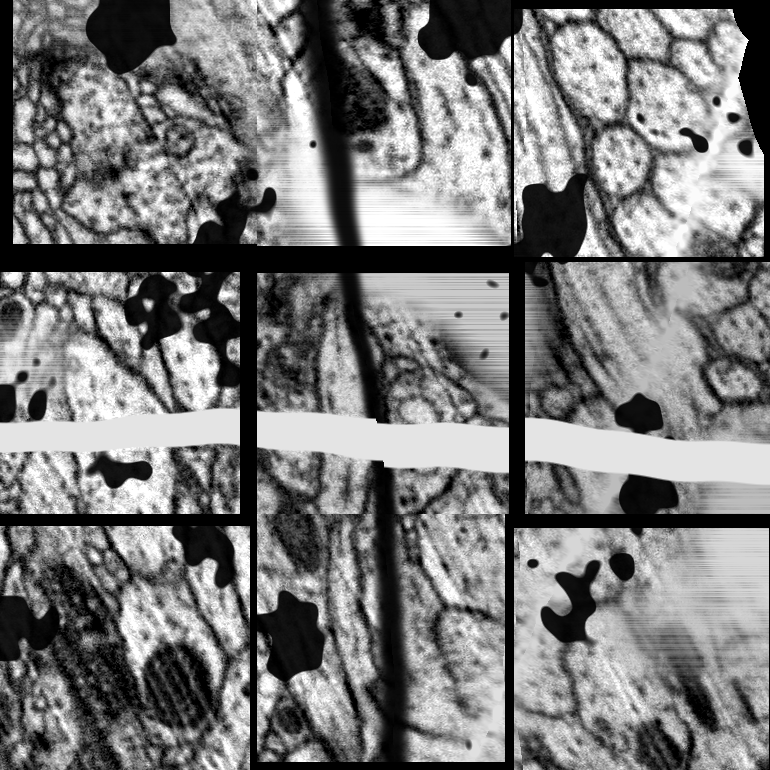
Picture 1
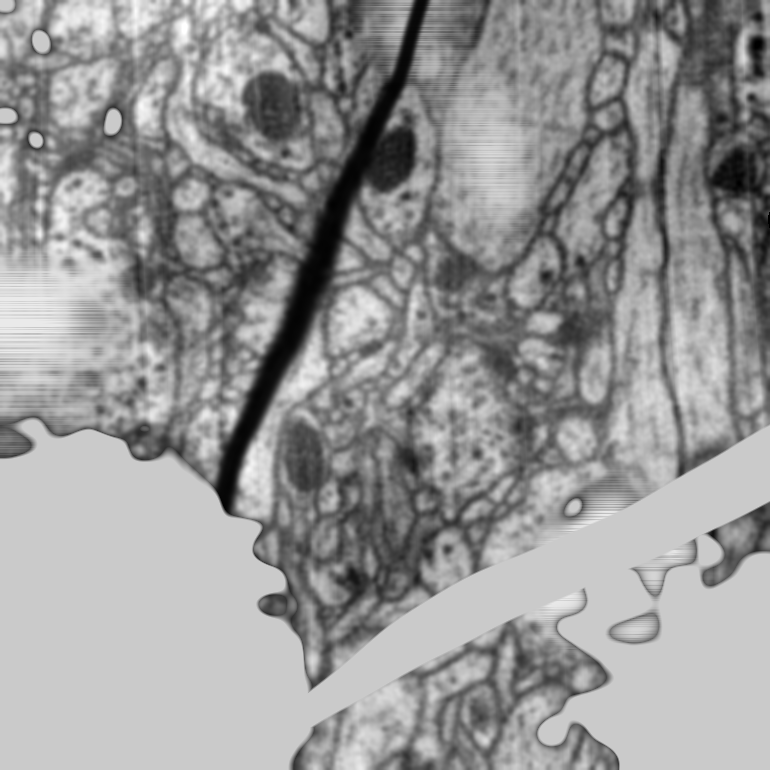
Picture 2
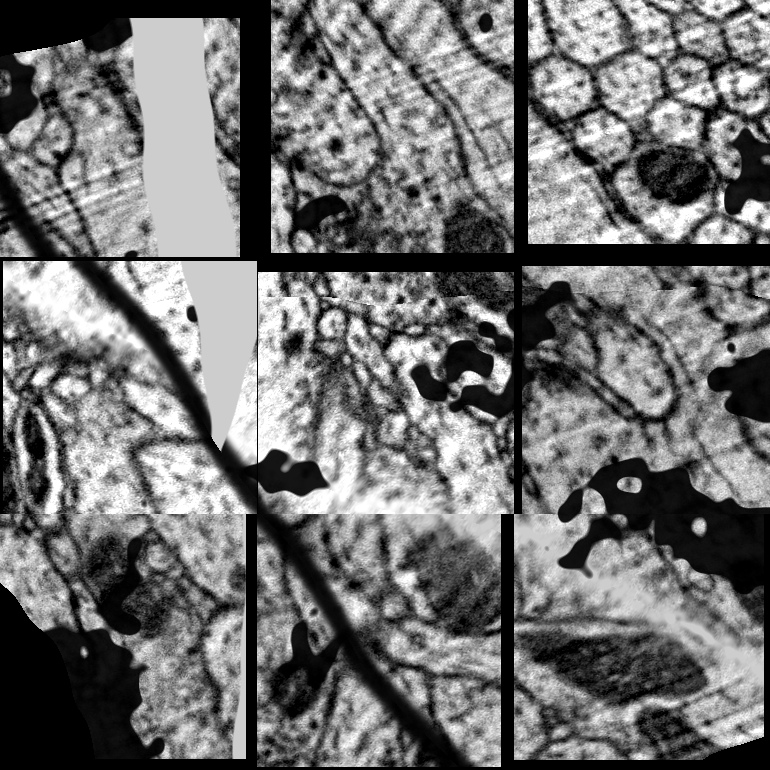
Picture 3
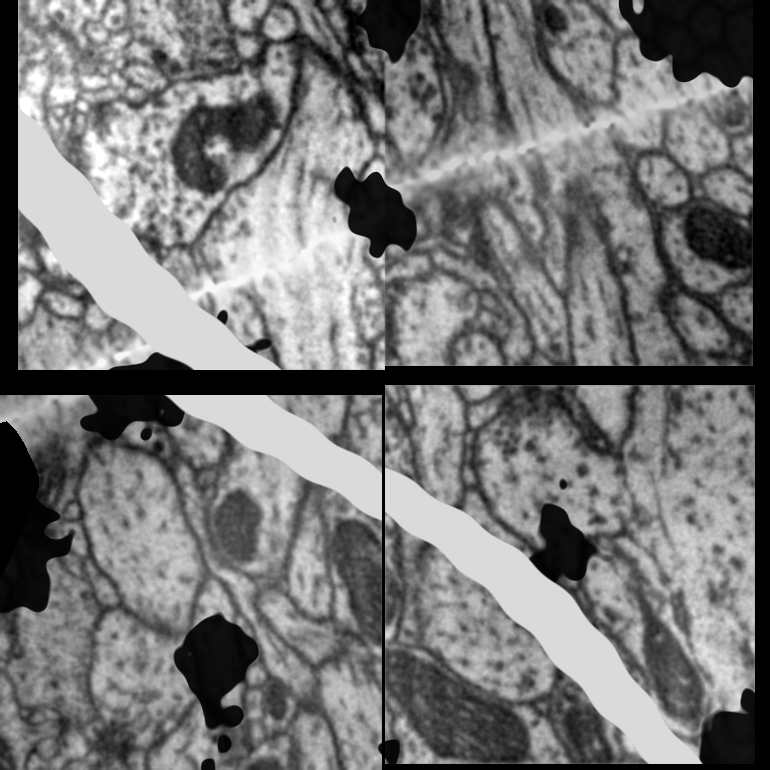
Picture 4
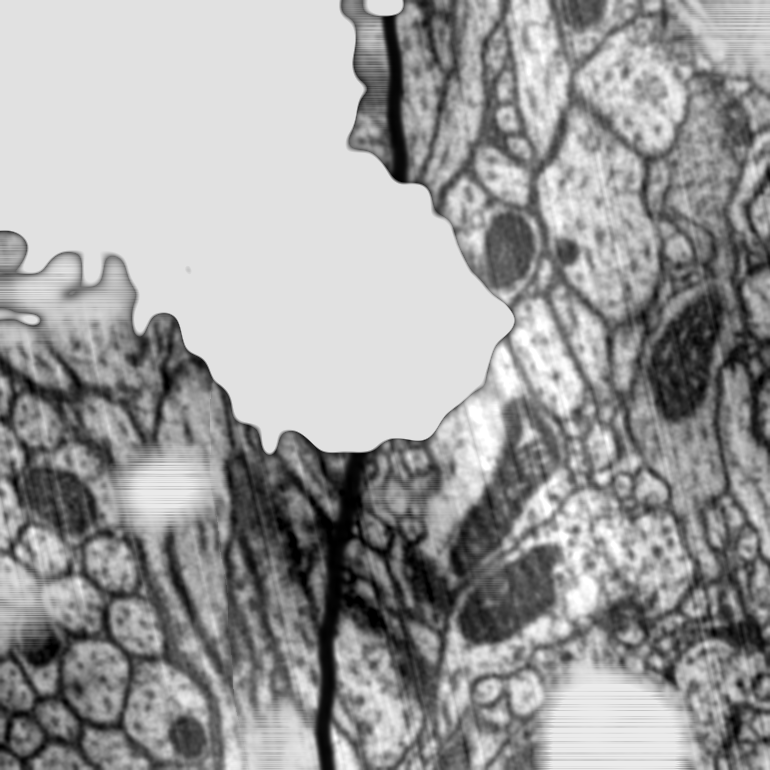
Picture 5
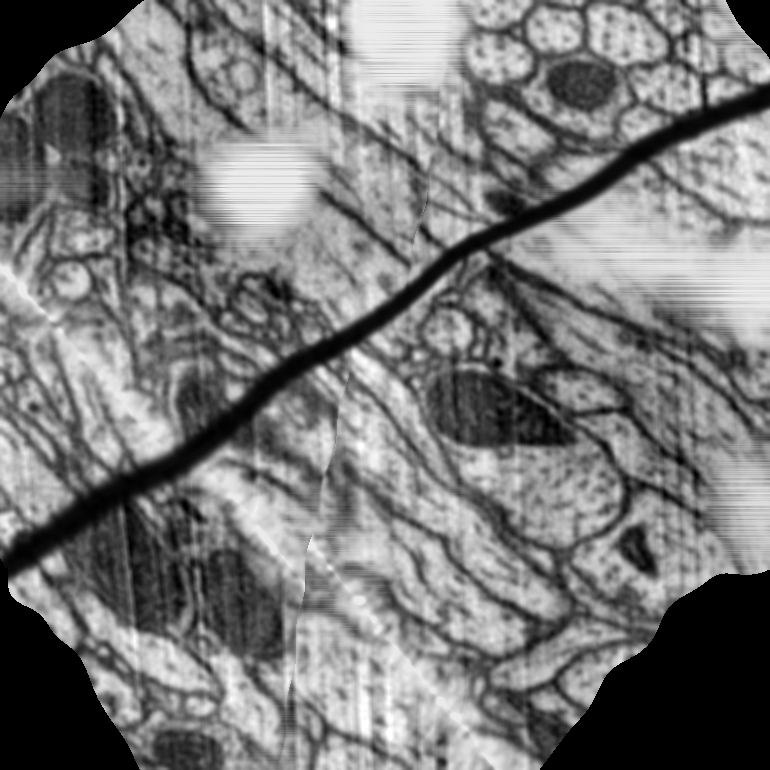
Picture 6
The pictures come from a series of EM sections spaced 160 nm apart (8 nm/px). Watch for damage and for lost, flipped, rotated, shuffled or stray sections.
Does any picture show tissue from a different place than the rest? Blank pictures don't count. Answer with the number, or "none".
2

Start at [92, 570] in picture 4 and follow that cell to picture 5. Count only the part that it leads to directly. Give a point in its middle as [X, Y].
[659, 180]

